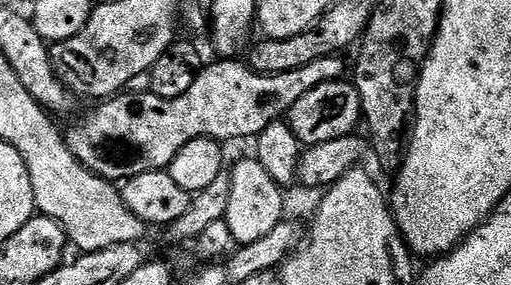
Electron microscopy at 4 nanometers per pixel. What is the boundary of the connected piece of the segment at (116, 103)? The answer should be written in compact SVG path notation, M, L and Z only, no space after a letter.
M336 54L317 58L309 66L301 66L285 74L261 74L254 72L242 59L216 59L216 64L208 63L199 77L177 98L161 98L152 92L127 92L104 99L88 116L83 116L71 129L66 129L65 139L69 150L93 174L112 182L122 182L137 174L149 174L170 169L177 150L202 136L210 140L228 142L243 140L246 136L258 137L274 120L286 117L297 98L305 98L309 90L321 86L327 80L344 79L342 55Z

